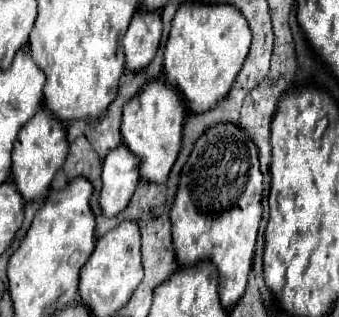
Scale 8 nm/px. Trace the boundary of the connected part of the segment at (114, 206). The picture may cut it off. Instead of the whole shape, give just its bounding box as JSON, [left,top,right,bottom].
[101,144,137,218]

